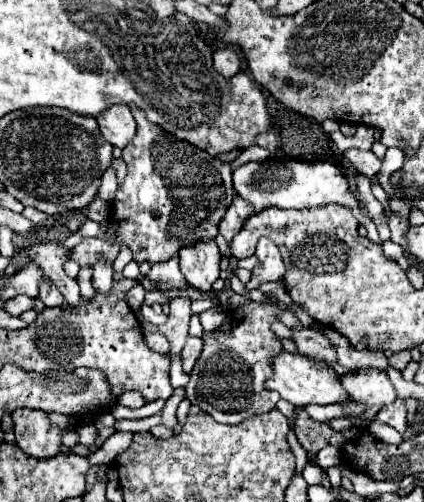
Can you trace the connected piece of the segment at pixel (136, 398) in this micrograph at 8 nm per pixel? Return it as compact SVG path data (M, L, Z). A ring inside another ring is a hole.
M125 392L125 394L121 394L119 404L127 406L127 408L141 408L141 406L145 404L145 400L143 400L141 394L137 394L137 392Z

